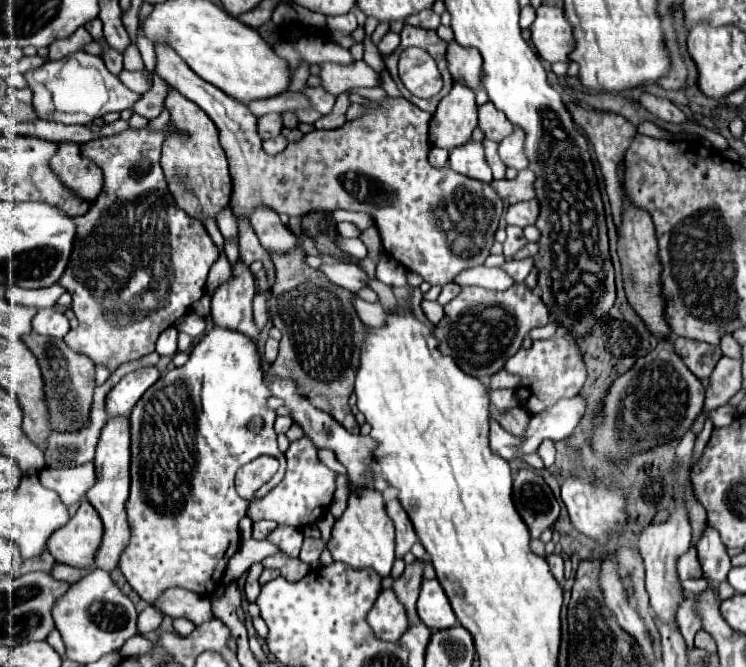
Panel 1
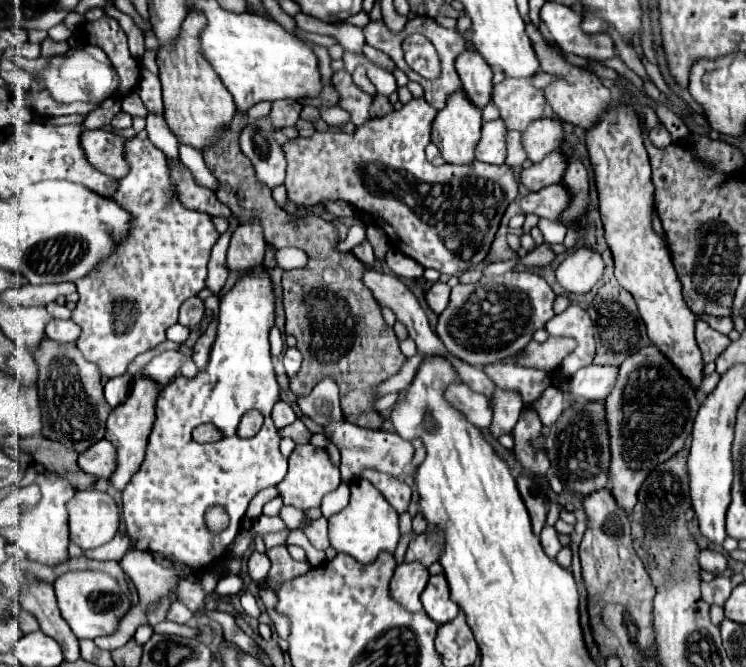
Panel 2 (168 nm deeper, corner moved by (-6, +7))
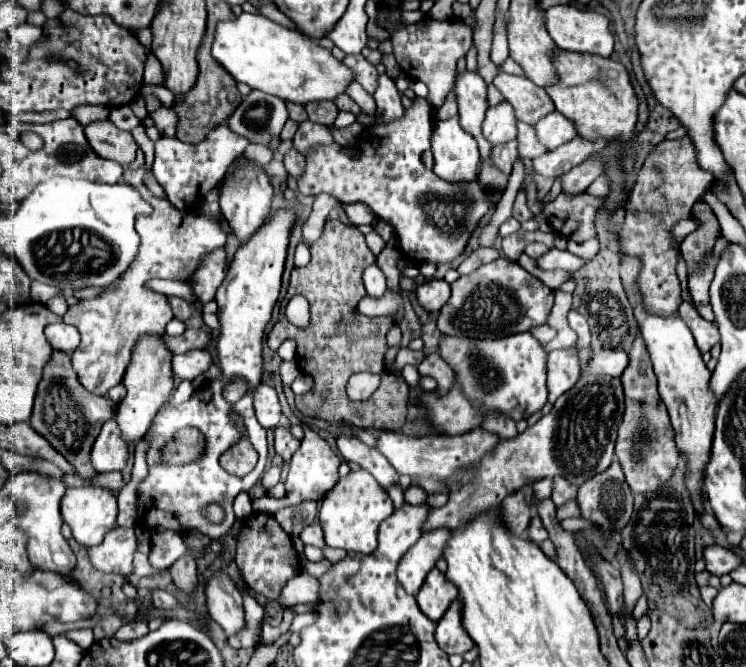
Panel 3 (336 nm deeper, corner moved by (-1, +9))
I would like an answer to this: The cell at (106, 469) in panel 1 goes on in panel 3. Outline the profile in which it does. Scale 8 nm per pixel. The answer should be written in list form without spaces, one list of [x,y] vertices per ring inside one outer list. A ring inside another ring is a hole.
[[[163,336],[159,338],[139,338],[139,346],[135,346],[135,354],[131,356],[131,366],[127,366],[123,384],[127,388],[127,396],[117,408],[115,420],[123,432],[123,438],[131,444],[145,436],[151,426],[151,418],[159,412],[163,402],[171,398],[173,392],[173,370],[171,370],[171,350],[167,348]]]

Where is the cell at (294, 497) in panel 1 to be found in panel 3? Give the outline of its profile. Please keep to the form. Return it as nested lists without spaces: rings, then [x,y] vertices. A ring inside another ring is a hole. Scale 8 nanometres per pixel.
[[[305,422],[301,424],[303,430],[305,430],[305,436],[301,440],[301,446],[299,450],[293,454],[291,458],[291,466],[289,466],[289,474],[287,474],[287,480],[285,480],[285,488],[287,488],[287,494],[281,501],[271,502],[271,509],[266,509],[266,495],[255,499],[252,502],[252,509],[254,512],[265,512],[267,514],[274,515],[283,506],[294,506],[301,504],[303,500],[321,500],[325,496],[327,490],[331,490],[335,486],[335,482],[339,480],[337,476],[337,470],[339,470],[339,464],[341,464],[341,458],[331,450],[331,446],[317,434],[313,432]]]

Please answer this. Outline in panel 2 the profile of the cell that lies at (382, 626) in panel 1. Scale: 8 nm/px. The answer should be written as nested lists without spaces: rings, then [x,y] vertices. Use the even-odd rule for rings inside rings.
[[[418,562],[414,564],[400,564],[392,576],[390,582],[390,596],[404,606],[408,612],[420,612],[422,602],[420,594],[428,582],[430,574],[426,568],[422,568]]]

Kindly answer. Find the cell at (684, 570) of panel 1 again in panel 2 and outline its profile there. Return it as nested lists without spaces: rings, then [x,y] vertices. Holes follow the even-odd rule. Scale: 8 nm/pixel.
[[[702,550],[698,560],[700,560],[700,568],[706,570],[706,572],[710,572],[710,574],[714,574],[714,576],[722,574],[728,568],[724,554],[718,554],[714,550]]]

